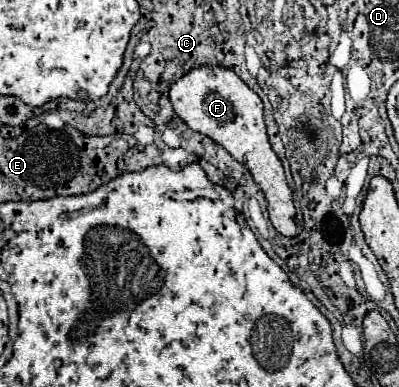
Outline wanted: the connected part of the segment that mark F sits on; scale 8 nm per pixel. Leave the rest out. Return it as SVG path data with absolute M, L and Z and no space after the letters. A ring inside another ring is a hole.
M204 65L202 69L192 69L184 77L180 77L170 87L170 101L176 115L192 129L202 135L208 135L218 145L222 145L236 161L244 163L254 181L266 195L270 221L278 233L284 237L296 237L300 227L294 221L294 201L292 191L286 183L284 167L278 155L272 151L266 125L264 125L264 107L262 99L232 71L226 67L210 67Z

